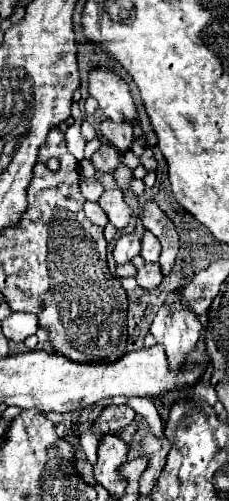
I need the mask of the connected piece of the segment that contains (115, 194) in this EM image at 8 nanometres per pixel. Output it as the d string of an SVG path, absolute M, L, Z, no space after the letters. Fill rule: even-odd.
M119 188L117 190L105 190L103 196L99 198L99 206L105 210L109 222L117 230L123 230L129 224L131 212L129 212L129 206L123 200L123 192Z

